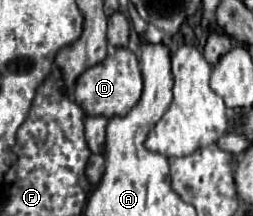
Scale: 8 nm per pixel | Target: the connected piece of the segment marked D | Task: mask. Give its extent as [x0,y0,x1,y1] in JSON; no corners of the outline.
[73,48,143,116]

